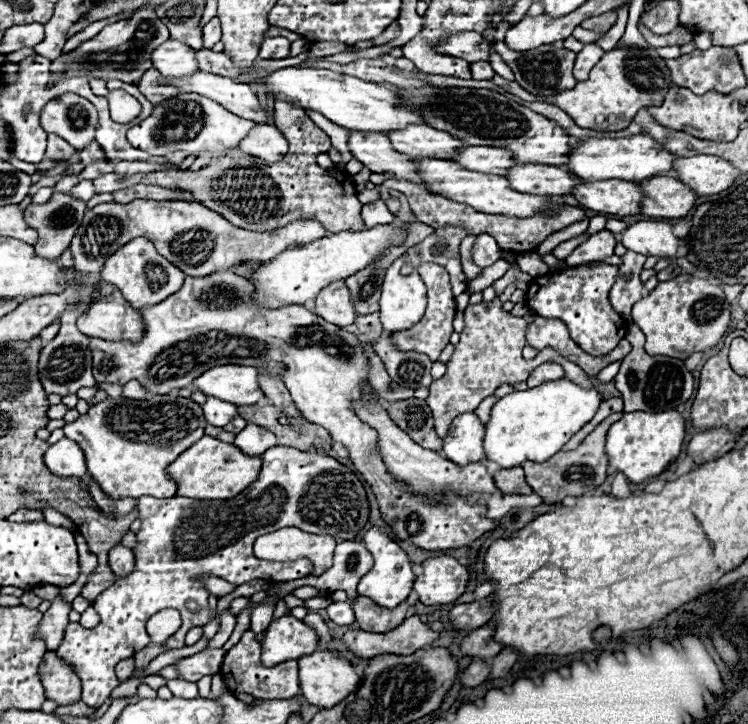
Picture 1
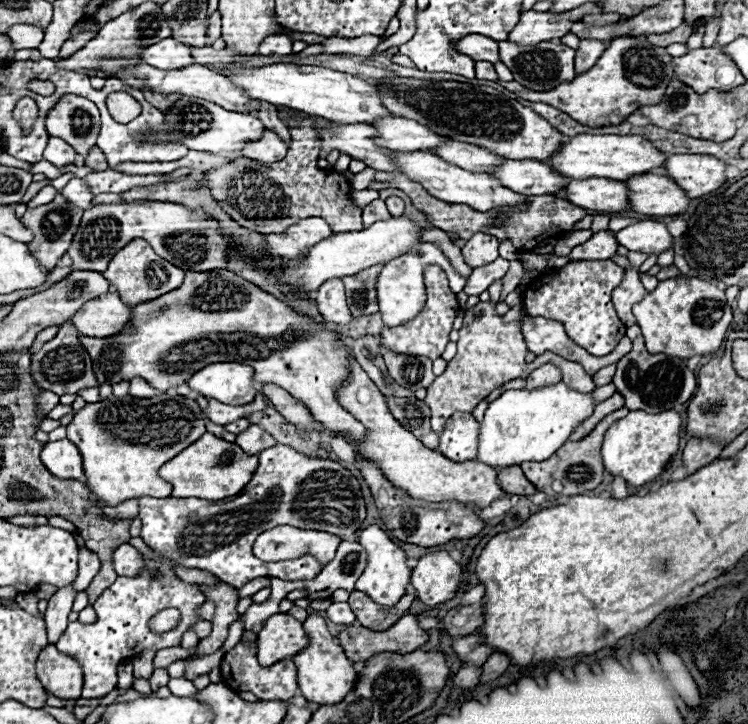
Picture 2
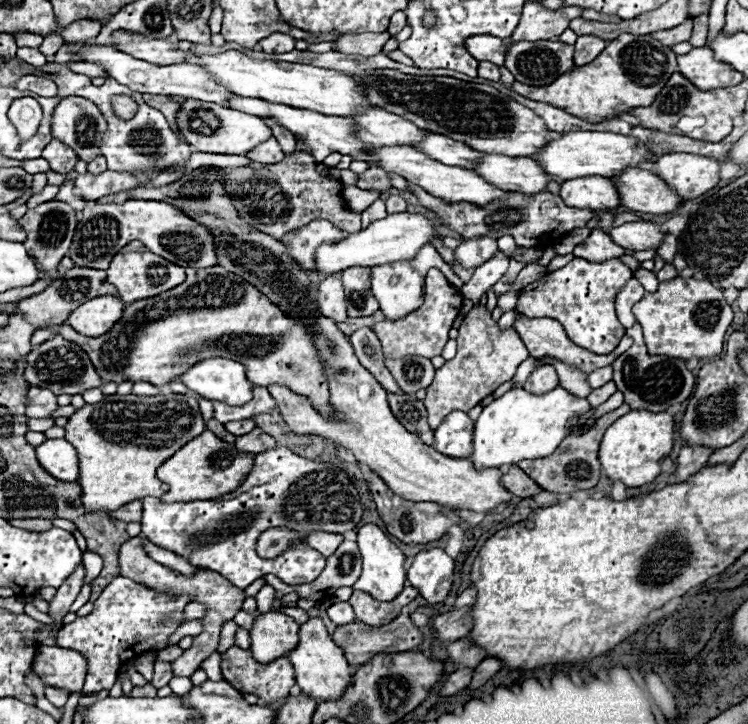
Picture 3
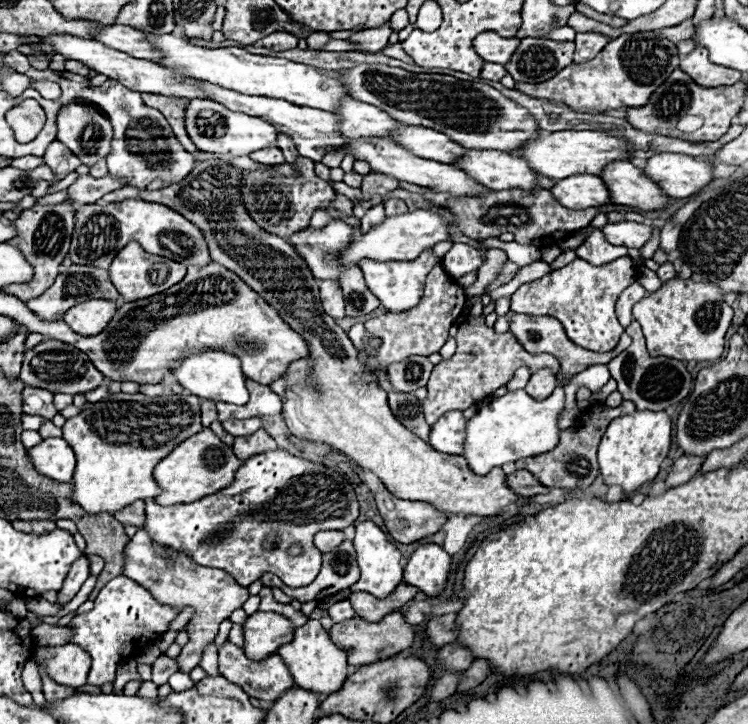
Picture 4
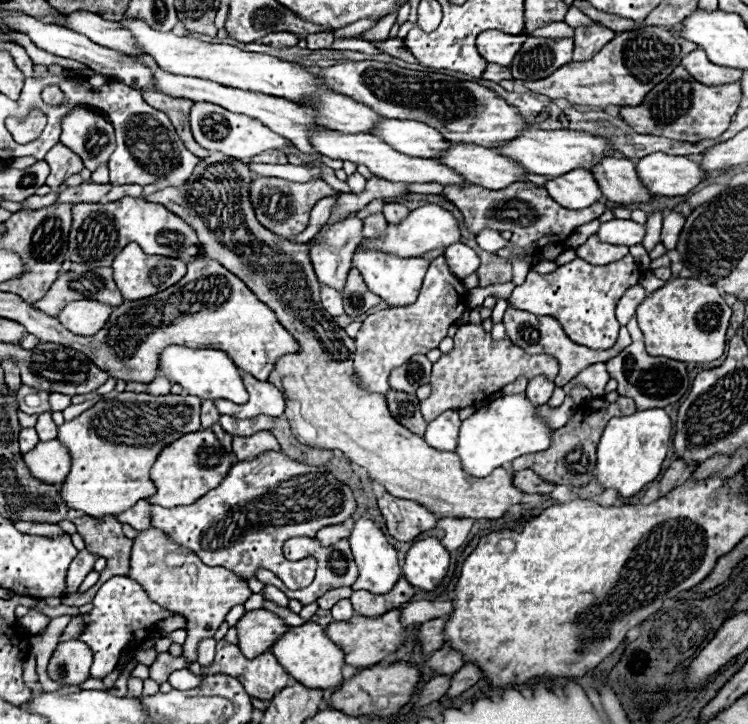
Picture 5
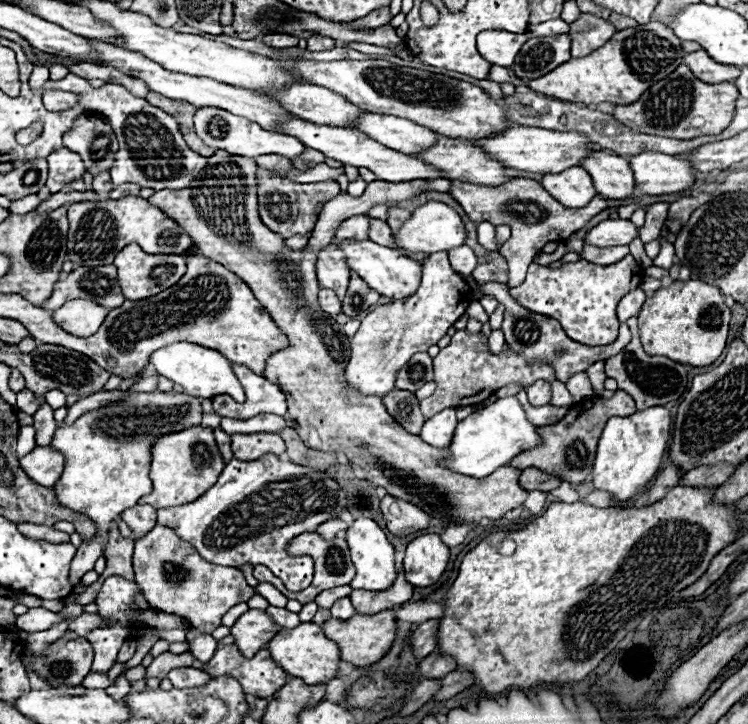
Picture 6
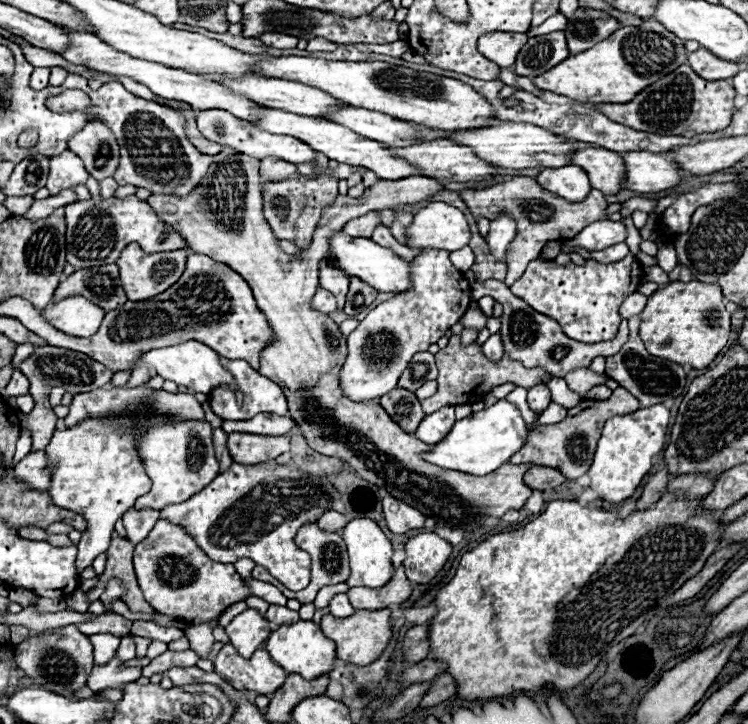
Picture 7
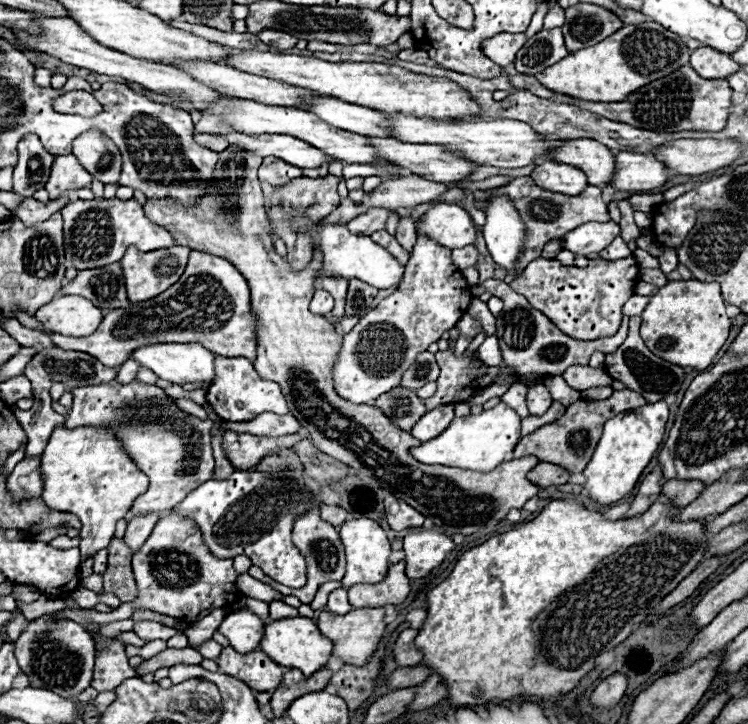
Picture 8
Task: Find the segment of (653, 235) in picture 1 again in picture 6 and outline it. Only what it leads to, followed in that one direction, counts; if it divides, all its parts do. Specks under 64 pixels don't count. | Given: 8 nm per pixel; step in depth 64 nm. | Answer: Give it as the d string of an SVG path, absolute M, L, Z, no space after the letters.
M604 220L586 232L584 244L622 246L622 244L630 244L636 236L638 236L638 228L630 220Z

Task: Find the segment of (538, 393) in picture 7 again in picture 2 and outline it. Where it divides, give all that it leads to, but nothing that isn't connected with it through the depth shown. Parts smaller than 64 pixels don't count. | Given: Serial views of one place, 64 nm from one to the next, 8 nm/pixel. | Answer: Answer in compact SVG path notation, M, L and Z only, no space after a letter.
M544 364L530 372L530 376L526 378L526 388L536 390L536 388L544 388L544 386L554 386L560 380L562 380L560 370L552 364Z

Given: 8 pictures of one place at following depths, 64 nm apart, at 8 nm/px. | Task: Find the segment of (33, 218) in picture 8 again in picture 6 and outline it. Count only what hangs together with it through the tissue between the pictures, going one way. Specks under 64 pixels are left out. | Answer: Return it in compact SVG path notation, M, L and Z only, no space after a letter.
M60 190L60 192L56 192L56 194L52 194L48 200L44 200L44 202L40 202L40 206L34 210L36 214L40 214L40 212L50 212L50 210L54 210L54 208L60 208L60 206L64 206L64 204L72 204L72 202L86 202L86 200L96 200L98 198L98 194L96 192L90 192L90 190L86 190L86 192L74 192L74 190Z

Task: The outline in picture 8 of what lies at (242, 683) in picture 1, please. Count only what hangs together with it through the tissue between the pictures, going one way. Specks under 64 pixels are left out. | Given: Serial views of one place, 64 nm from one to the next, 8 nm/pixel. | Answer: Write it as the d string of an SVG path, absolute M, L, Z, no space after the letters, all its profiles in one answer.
M226 646L216 662L220 666L220 672L240 678L252 690L258 692L270 692L276 686L280 686L286 670L284 666L272 662L260 650L254 650L250 654L240 654L232 646Z

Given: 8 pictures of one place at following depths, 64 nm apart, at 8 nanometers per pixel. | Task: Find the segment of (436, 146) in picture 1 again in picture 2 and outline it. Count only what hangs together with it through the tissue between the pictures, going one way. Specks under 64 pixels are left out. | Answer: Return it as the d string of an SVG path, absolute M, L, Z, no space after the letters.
M386 116L386 118L376 120L372 126L378 132L374 142L388 150L404 150L404 152L406 150L408 152L432 150L444 138L444 136L428 130L426 126L422 126L414 120L402 118L402 116Z

